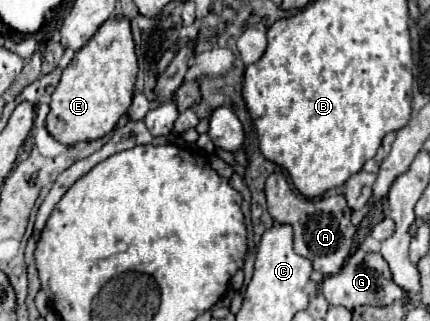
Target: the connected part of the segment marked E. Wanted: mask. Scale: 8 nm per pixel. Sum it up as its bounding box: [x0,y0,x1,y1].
[46,18,138,146]

